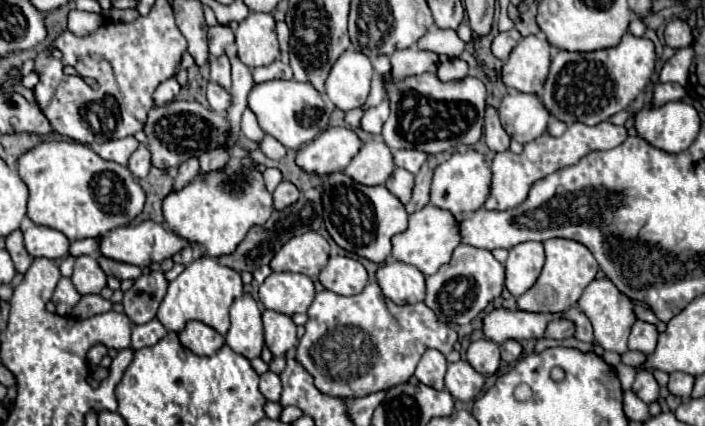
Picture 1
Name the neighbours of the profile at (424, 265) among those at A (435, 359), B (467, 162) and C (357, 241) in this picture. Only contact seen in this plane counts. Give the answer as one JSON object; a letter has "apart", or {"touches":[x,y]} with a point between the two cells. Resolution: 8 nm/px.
{"A":"apart","B":{"touches":[445,209]},"C":{"touches":[397,234]}}

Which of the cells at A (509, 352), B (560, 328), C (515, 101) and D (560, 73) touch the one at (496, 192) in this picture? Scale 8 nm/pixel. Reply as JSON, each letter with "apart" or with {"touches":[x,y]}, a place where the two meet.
{"A":"apart","B":"apart","C":{"touches":[535,138]},"D":{"touches":[588,125]}}

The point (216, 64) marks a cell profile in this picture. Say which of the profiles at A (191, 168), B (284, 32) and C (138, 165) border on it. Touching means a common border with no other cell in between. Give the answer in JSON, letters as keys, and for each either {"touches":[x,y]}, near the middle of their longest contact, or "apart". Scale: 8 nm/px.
{"A":"apart","B":"apart","C":"apart"}

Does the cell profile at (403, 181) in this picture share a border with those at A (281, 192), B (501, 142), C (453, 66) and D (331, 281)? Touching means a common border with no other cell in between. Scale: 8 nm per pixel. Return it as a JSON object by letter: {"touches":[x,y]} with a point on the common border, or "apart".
{"A":"apart","B":"apart","C":"apart","D":"apart"}

